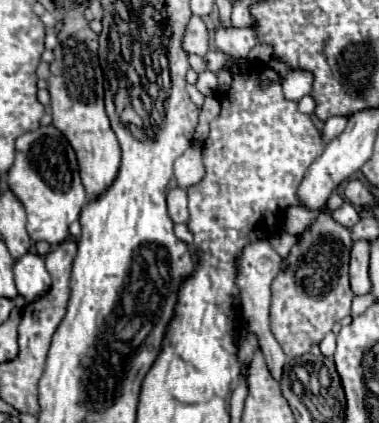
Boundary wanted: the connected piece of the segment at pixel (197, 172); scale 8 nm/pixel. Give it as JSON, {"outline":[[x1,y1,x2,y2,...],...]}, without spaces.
{"outline":[[192,143,188,151,174,161,174,177,182,189,198,183,204,177,204,165,202,165,202,153,200,143]]}

